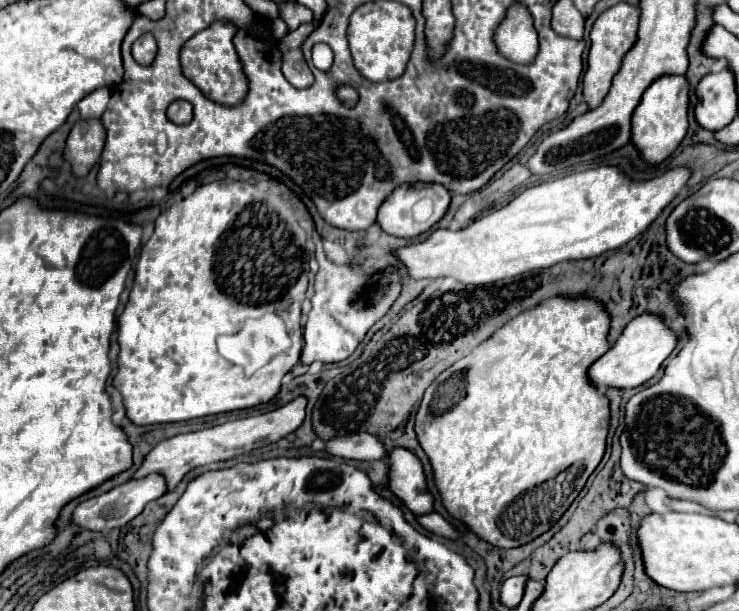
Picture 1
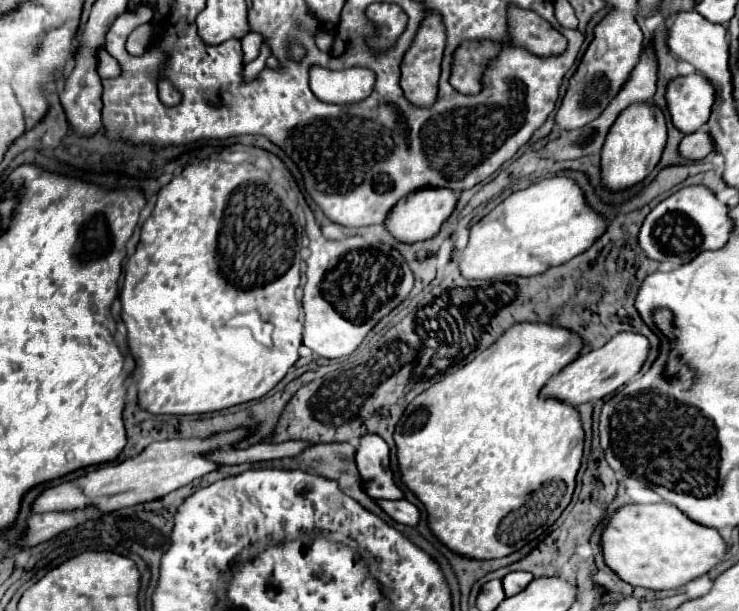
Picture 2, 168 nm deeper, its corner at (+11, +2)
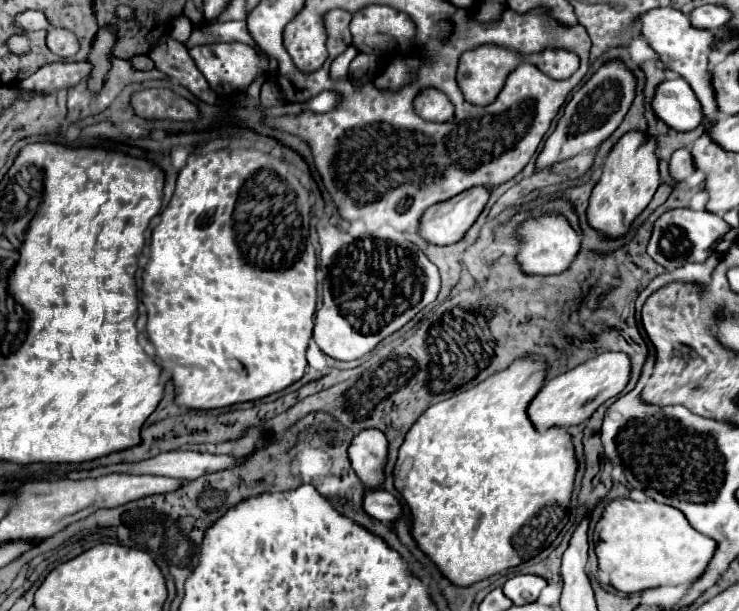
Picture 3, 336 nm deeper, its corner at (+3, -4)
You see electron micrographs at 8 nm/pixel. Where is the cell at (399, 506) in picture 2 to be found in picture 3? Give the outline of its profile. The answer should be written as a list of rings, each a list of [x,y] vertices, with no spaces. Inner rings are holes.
[[[381,489],[381,491],[365,491],[365,513],[385,521],[385,523],[393,523],[403,515],[403,507],[397,501],[395,495],[391,495],[389,491]]]

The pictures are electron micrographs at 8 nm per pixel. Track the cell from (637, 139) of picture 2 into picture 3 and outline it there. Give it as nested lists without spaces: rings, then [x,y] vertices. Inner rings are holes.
[[[627,131],[611,149],[611,153],[605,159],[603,165],[603,175],[599,183],[595,185],[591,199],[589,199],[589,209],[587,209],[587,219],[589,225],[609,237],[621,237],[627,233],[629,225],[633,219],[649,205],[653,199],[653,193],[657,191],[661,183],[659,175],[659,157],[657,157],[657,141],[647,139],[645,133],[641,131]]]

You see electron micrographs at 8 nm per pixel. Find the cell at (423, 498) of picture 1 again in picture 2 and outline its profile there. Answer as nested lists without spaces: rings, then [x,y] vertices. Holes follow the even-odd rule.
[[[367,433],[365,437],[361,437],[359,447],[355,451],[355,463],[363,479],[363,489],[371,499],[403,497],[389,469],[389,447],[381,437],[373,433]]]

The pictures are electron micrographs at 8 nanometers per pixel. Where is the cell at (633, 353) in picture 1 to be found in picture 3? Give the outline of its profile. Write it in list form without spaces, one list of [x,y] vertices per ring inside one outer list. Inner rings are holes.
[[[621,351],[601,353],[601,355],[585,361],[583,365],[579,365],[559,377],[549,379],[529,405],[529,409],[527,409],[529,419],[533,421],[533,425],[537,429],[549,429],[551,425],[559,425],[559,427],[579,425],[579,423],[587,421],[601,403],[619,395],[625,389],[625,385],[629,383],[629,379],[631,379],[631,359],[627,353],[621,353]]]

